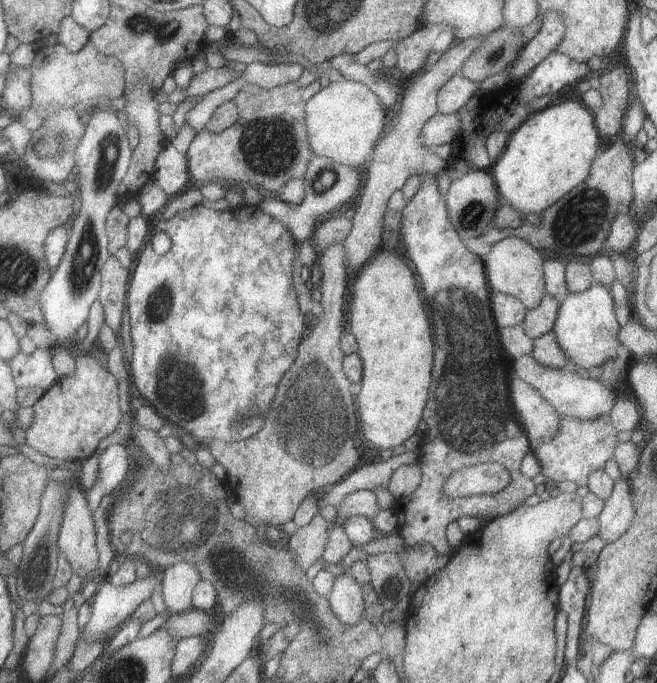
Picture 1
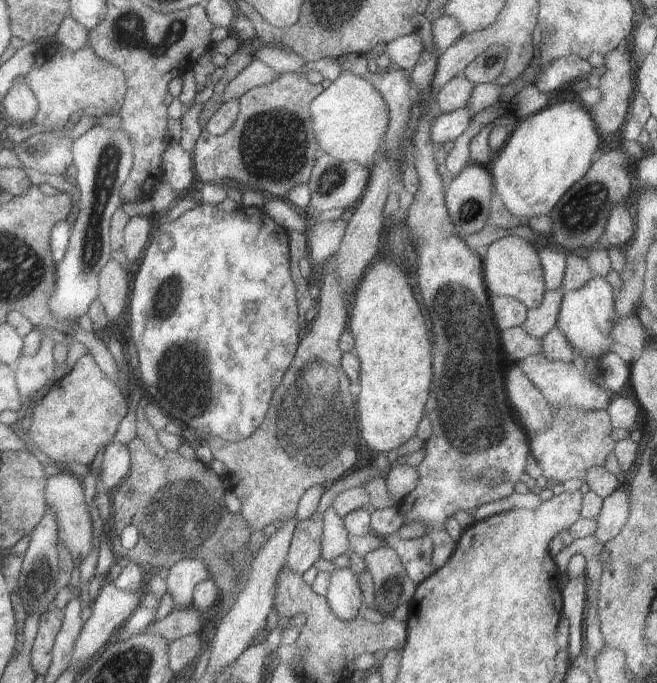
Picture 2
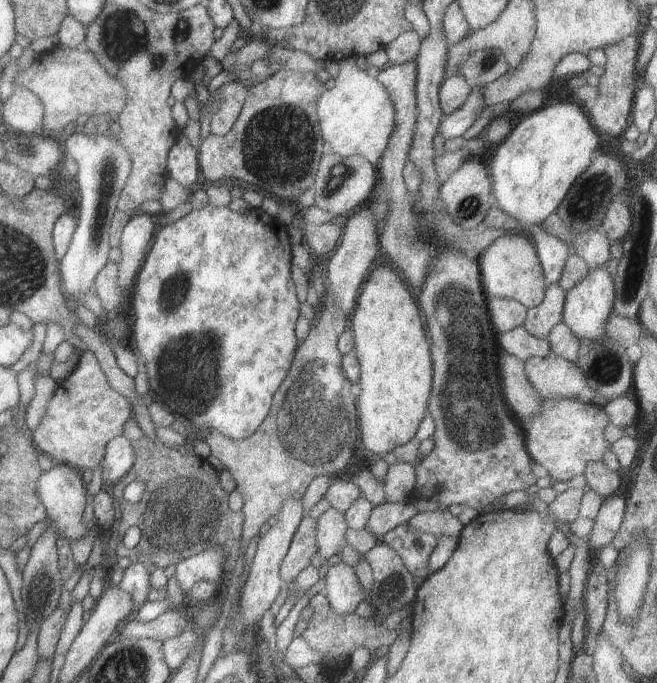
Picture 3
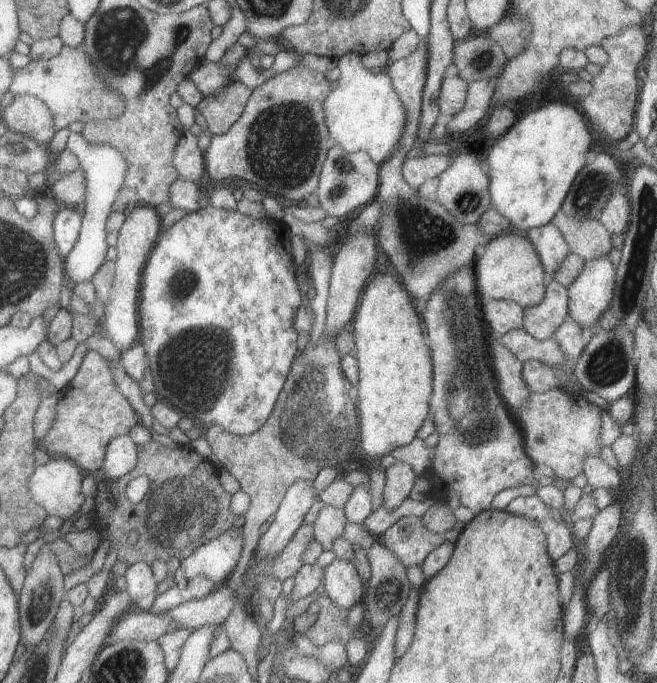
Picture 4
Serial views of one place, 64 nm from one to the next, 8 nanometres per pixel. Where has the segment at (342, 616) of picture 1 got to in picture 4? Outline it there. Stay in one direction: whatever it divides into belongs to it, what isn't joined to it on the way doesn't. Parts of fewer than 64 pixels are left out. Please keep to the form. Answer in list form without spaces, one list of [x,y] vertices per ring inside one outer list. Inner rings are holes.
[[[333,558],[323,568],[323,590],[327,594],[327,600],[333,600],[339,608],[349,610],[353,604],[361,602],[365,584],[361,582],[353,562]]]

